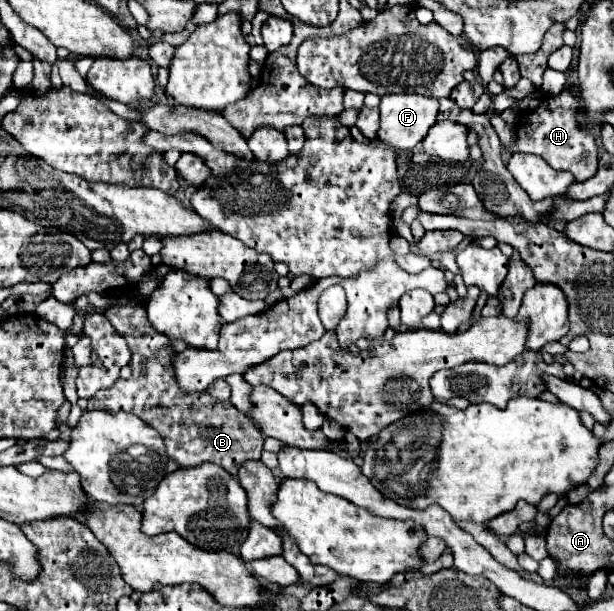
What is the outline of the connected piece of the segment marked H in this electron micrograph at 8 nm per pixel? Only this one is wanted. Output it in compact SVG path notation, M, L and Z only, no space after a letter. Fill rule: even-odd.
M562 91L558 95L544 95L540 105L524 113L516 125L516 145L510 147L510 153L534 153L542 157L552 169L570 171L576 181L586 181L596 175L598 169L598 147L594 135L588 131L582 115L580 103L570 91Z

